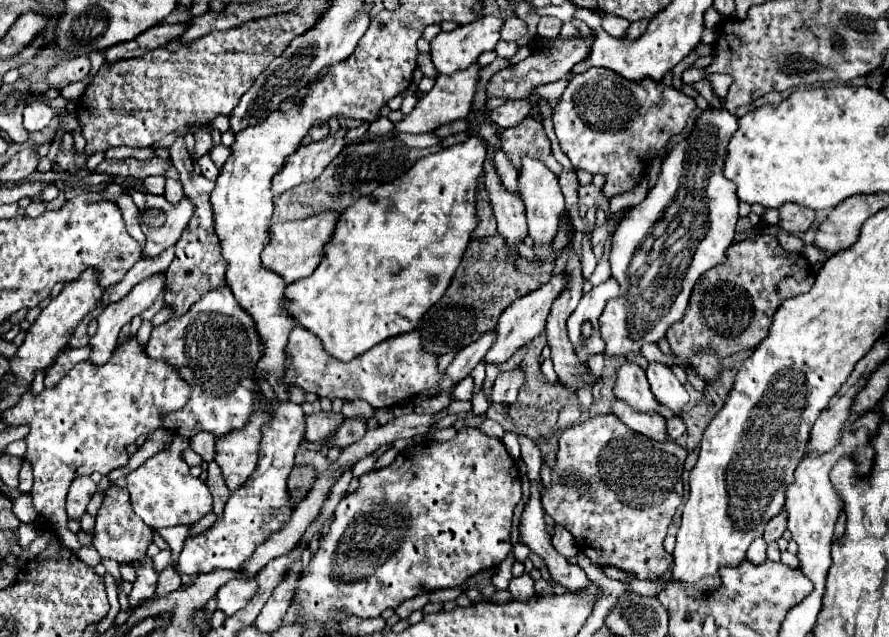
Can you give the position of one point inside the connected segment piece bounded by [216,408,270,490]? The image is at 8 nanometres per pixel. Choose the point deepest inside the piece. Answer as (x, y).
(237, 453)

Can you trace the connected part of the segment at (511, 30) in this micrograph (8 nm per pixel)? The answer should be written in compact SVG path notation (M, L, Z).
M518 16L506 18L500 34L502 34L504 42L514 42L514 40L518 40L518 38L522 38L526 34L526 24Z

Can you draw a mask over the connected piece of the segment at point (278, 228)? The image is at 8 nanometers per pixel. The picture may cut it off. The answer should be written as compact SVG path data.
M322 212L322 214L306 218L306 220L292 220L292 222L284 222L284 224L274 224L270 228L270 240L262 250L264 268L270 268L272 272L282 276L286 284L292 284L300 278L308 278L320 262L322 248L330 240L328 236L332 236L334 226L338 222L338 216L340 216L338 212Z

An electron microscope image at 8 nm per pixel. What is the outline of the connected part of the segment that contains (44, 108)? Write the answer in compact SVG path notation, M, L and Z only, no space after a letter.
M30 102L24 108L24 128L28 132L46 128L52 118L54 118L54 110L44 102Z

